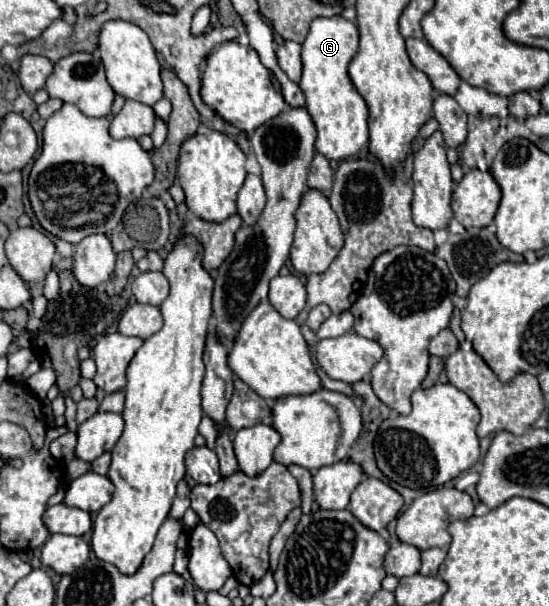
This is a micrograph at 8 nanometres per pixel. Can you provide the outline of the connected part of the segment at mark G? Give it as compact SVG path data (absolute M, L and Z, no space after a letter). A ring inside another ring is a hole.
M332 16L316 18L302 44L302 80L300 90L306 98L306 110L316 126L316 150L328 160L346 160L368 144L368 108L348 76L348 64L358 52L358 28L354 22Z

